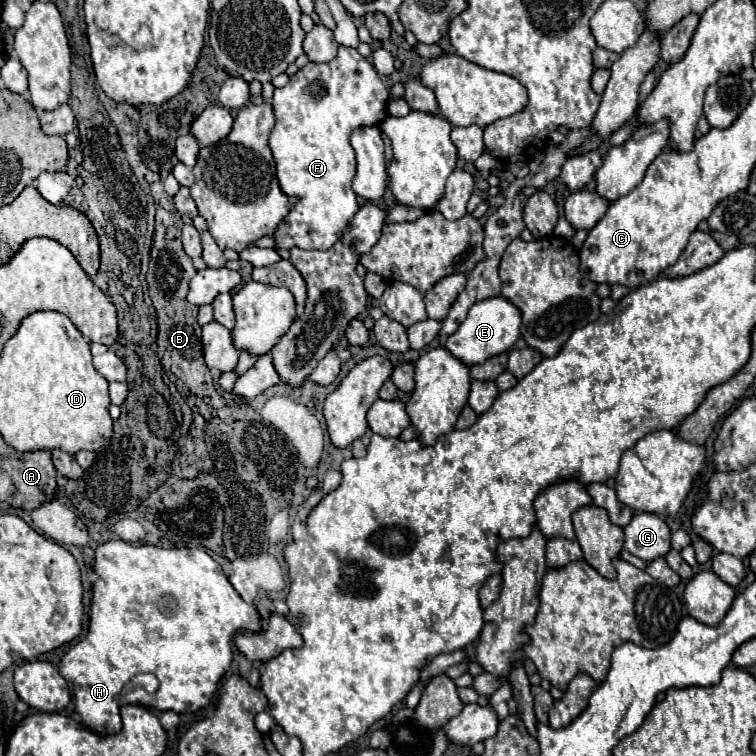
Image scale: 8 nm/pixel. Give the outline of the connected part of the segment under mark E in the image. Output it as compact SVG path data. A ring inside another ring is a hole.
M496 296L476 302L470 308L466 320L460 324L460 328L454 334L450 334L442 346L470 368L474 364L482 364L484 360L496 354L510 352L518 336L520 336L520 310L514 304L508 304L508 300L504 300L502 296Z

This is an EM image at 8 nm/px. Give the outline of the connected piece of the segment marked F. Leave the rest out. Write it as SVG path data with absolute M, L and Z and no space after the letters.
M340 46L334 60L316 64L308 62L294 76L290 76L284 88L274 90L272 108L276 114L276 124L270 134L270 148L276 162L276 178L280 190L286 196L294 196L296 204L286 214L286 218L274 230L274 248L292 246L304 250L328 250L348 228L348 220L358 212L358 196L352 192L352 178L356 174L356 158L350 146L350 134L360 126L376 126L386 118L388 88L374 66L360 56L354 48Z

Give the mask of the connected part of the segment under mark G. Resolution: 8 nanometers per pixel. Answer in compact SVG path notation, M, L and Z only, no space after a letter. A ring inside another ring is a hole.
M648 512L634 514L632 522L624 528L624 548L644 562L652 562L670 552L670 530L666 522Z

